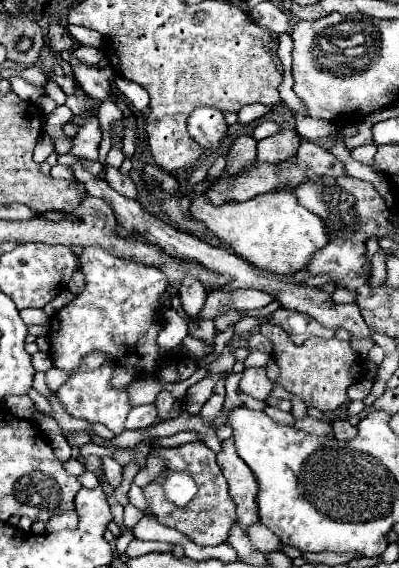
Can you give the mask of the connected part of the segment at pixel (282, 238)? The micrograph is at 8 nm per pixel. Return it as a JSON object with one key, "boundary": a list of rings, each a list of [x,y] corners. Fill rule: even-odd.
{"boundary":[[[293,191],[263,193],[263,197],[253,197],[245,203],[221,207],[213,207],[205,197],[193,195],[191,213],[201,217],[201,221],[205,221],[207,227],[235,251],[235,255],[277,275],[289,275],[303,269],[311,255],[329,243],[327,223],[305,209]]]}

